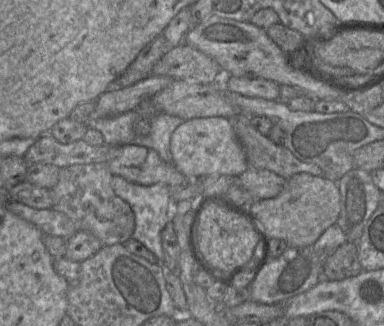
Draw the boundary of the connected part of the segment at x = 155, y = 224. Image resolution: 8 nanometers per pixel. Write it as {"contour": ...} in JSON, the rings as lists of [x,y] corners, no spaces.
{"contour":[[[113,175],[111,186],[115,194],[127,202],[135,216],[135,228],[132,238],[142,243],[162,263],[164,251],[161,242],[161,231],[171,221],[172,199],[171,190],[165,184],[143,186],[127,181],[121,176]]]}

